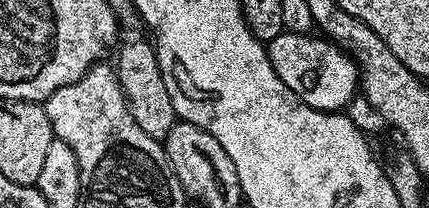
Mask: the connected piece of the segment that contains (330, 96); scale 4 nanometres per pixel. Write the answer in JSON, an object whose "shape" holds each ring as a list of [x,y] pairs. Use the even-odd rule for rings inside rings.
{"shape":[[[284,31],[272,41],[266,42],[269,63],[277,71],[277,79],[293,91],[309,107],[323,113],[338,113],[346,110],[351,98],[360,88],[360,68],[350,52],[323,35],[311,37],[310,32]]]}

